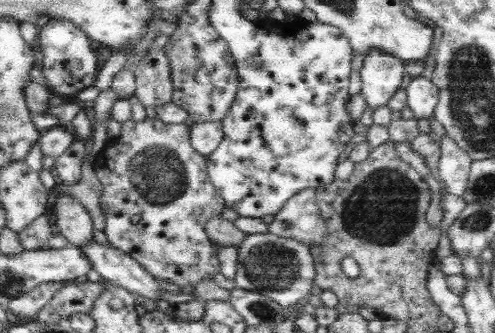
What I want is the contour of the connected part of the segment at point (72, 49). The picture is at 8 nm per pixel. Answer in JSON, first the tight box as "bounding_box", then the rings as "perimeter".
{"bounding_box":[39,19,101,94],"perimeter":[[[50,19],[40,31],[39,46],[43,51],[43,70],[50,89],[55,94],[78,94],[98,81],[101,70],[96,43],[83,28],[71,20]]]}

